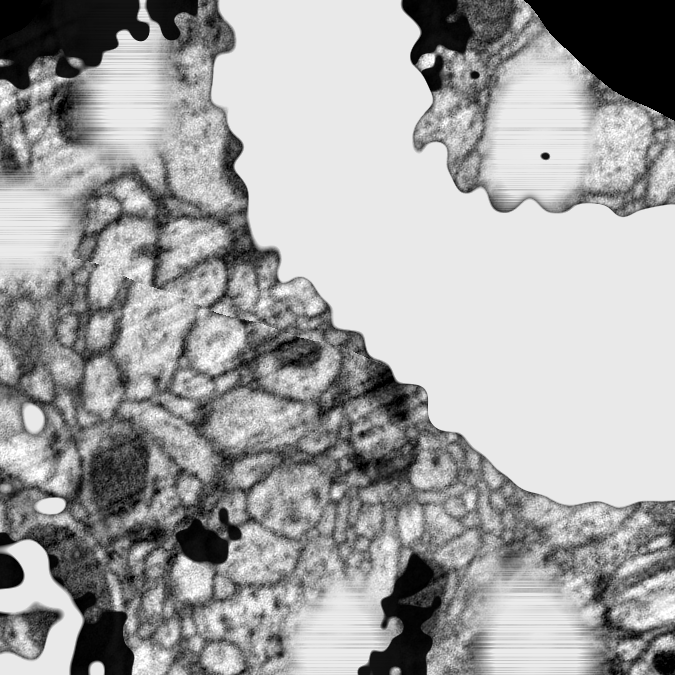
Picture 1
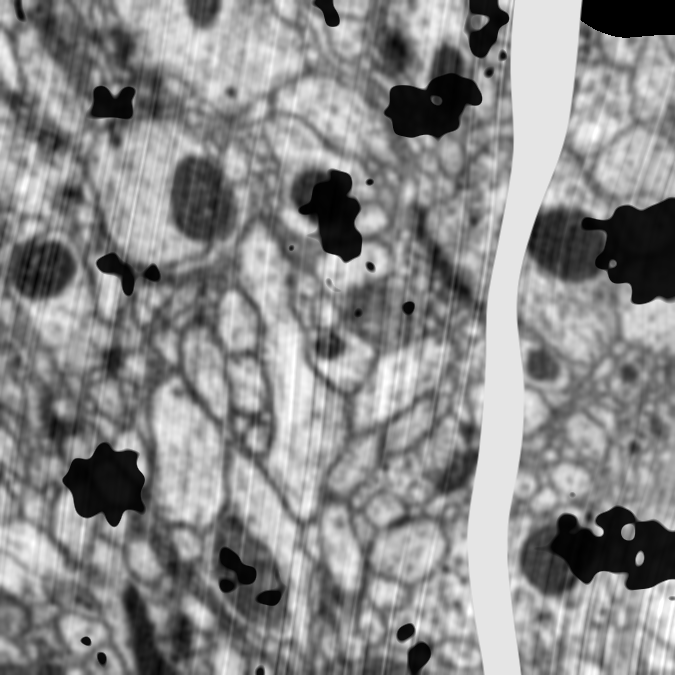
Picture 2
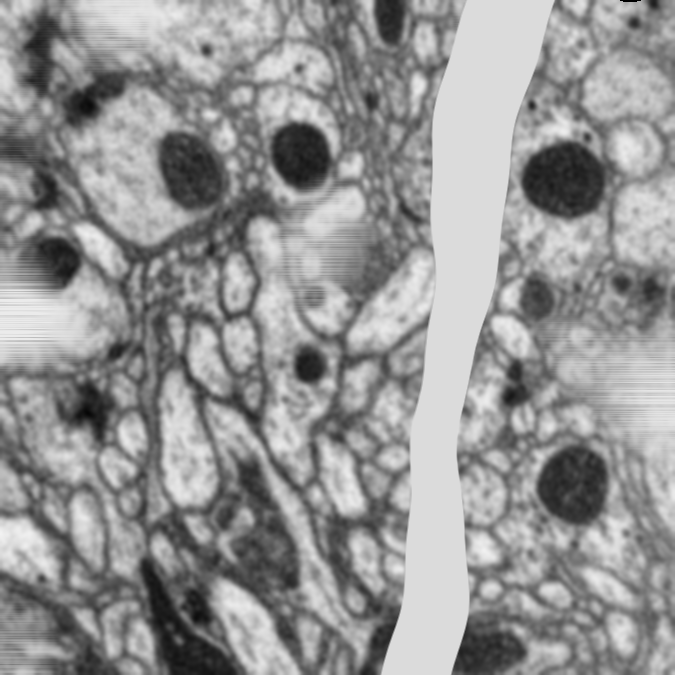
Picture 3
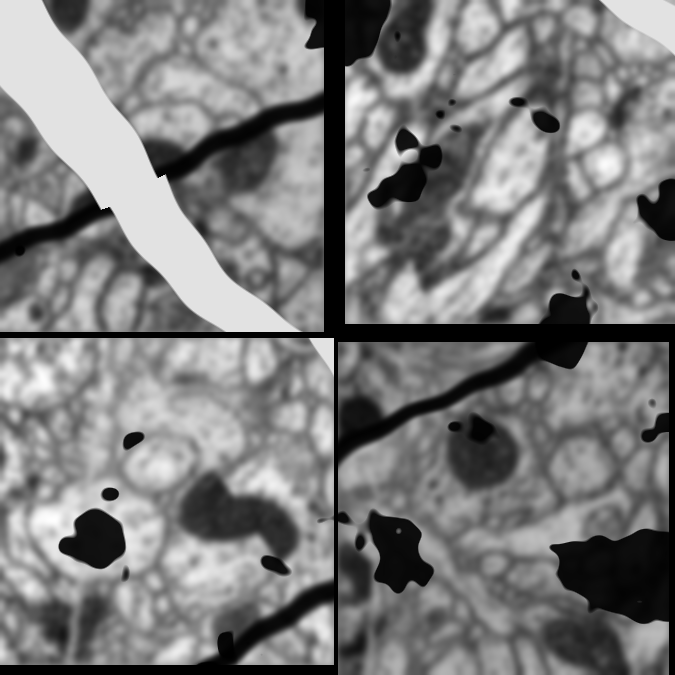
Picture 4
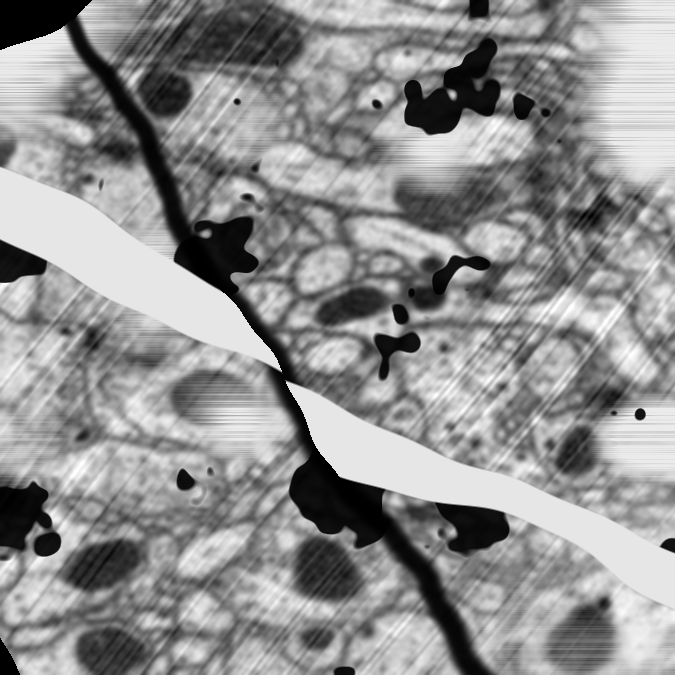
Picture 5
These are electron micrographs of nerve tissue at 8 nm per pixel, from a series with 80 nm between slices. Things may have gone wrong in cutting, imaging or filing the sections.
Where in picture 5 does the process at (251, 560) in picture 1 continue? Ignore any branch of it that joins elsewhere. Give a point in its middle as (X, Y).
(554, 367)

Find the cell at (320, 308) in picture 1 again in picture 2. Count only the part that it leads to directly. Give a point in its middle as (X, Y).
(342, 268)

